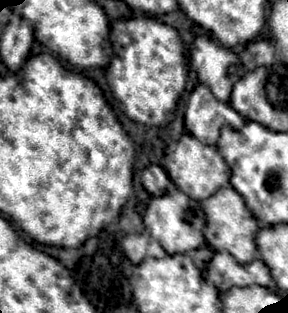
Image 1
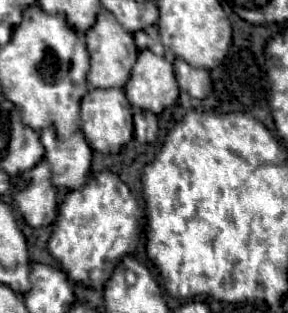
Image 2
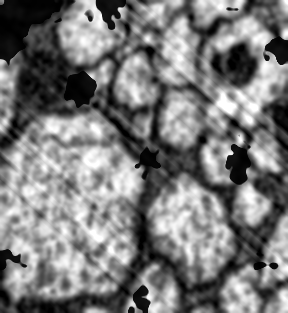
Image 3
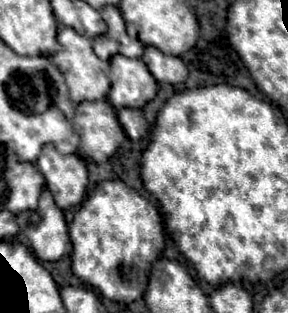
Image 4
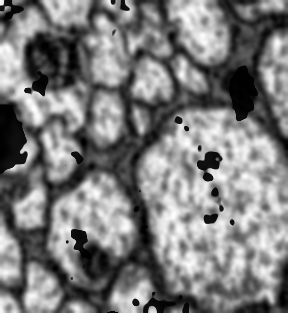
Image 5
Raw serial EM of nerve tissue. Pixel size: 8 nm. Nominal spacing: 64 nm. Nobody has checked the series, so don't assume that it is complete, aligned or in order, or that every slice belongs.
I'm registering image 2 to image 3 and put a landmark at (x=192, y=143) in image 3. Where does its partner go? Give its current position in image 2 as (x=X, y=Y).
(x=95, y=143)

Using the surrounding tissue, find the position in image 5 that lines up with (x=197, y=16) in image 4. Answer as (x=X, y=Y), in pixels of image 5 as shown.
(x=234, y=36)

